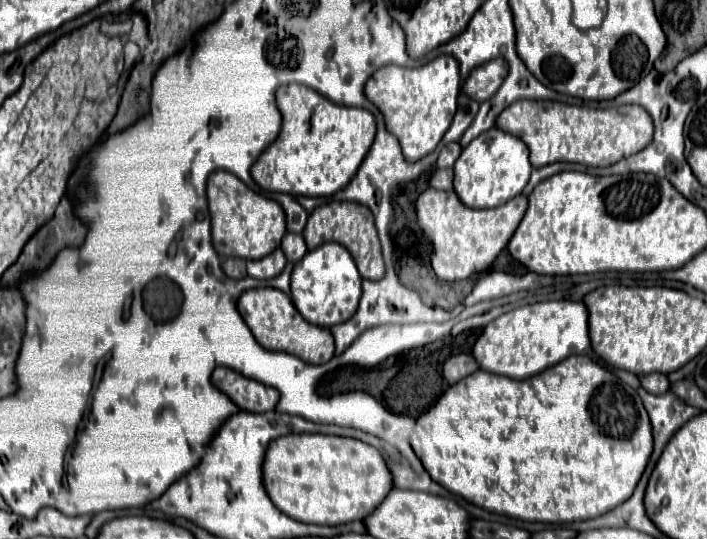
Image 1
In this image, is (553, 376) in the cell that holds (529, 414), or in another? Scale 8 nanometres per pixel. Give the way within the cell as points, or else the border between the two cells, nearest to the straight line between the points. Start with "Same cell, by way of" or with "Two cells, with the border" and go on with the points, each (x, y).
Same cell, by way of (560, 410)

